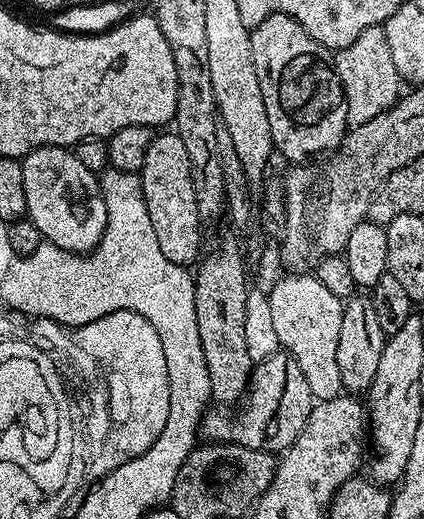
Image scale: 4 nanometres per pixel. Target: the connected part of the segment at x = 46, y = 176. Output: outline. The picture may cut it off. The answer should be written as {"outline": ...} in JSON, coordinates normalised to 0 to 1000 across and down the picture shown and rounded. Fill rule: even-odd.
{"outline":[[[144,279],[87,283],[52,312],[64,418],[87,437],[94,459],[165,487],[212,487],[252,435],[252,401],[229,333]]]}

